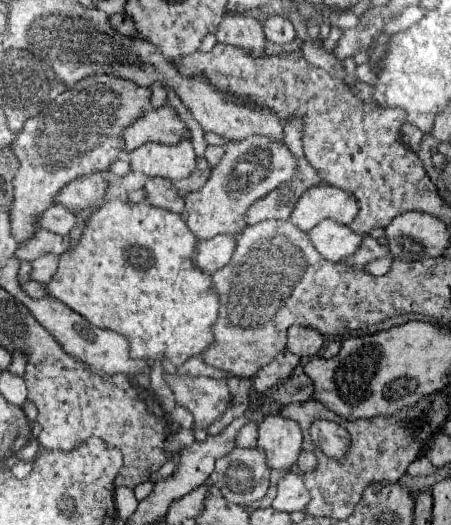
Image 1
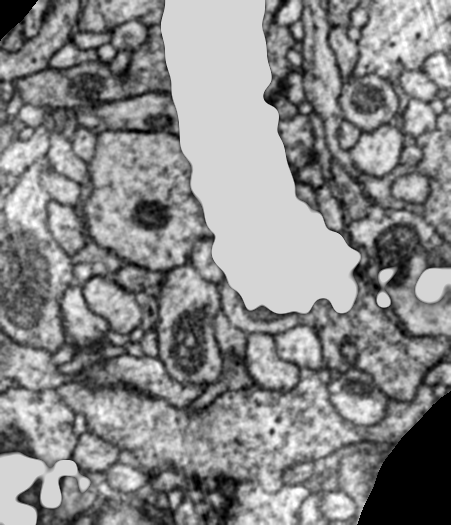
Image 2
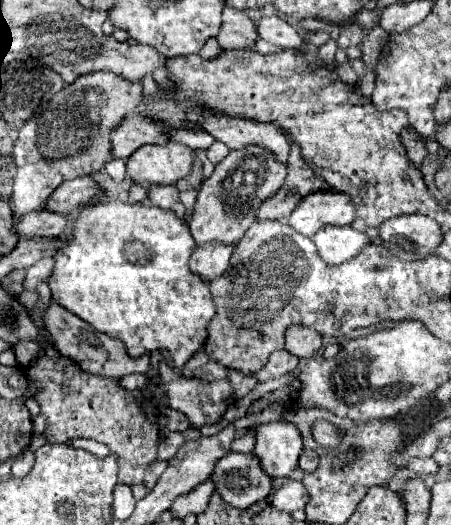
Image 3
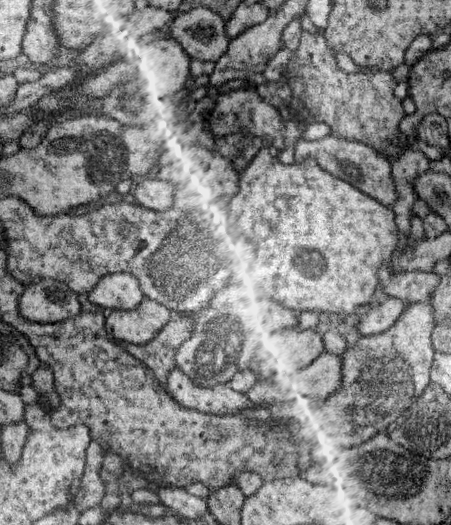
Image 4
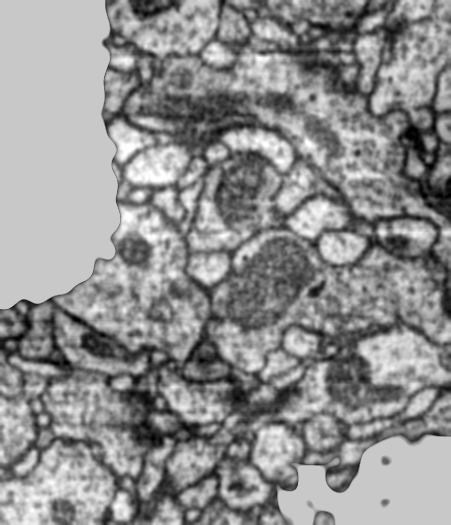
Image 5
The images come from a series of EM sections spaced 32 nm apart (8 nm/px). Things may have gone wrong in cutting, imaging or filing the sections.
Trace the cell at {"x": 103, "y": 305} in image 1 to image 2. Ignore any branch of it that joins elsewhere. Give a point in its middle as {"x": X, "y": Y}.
{"x": 156, "y": 194}

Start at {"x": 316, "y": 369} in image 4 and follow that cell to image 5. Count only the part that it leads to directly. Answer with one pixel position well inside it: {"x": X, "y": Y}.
{"x": 123, "y": 141}

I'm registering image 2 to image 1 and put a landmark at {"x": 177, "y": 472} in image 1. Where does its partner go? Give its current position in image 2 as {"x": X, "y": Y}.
{"x": 314, "y": 67}

